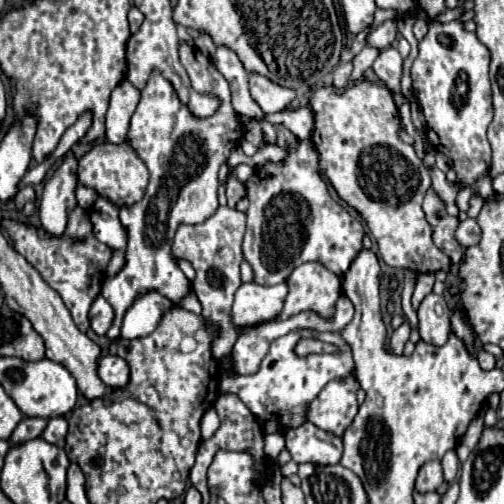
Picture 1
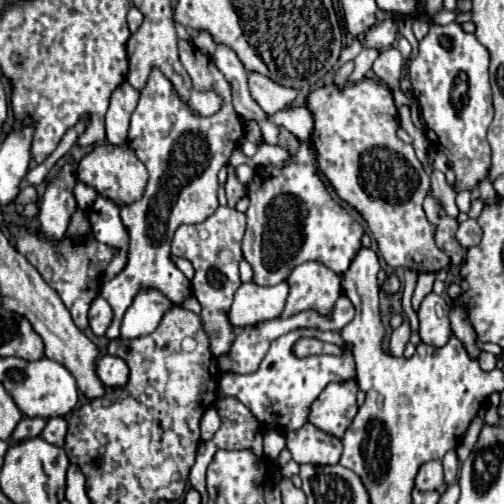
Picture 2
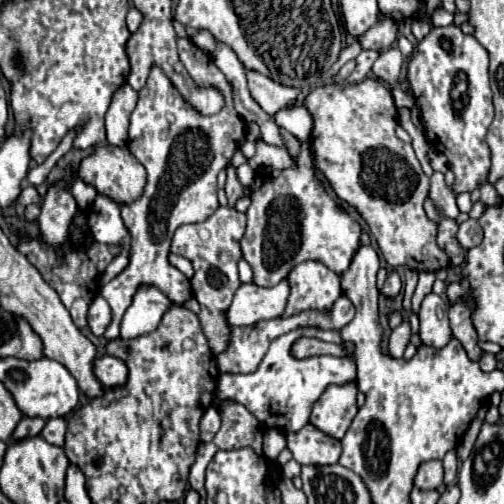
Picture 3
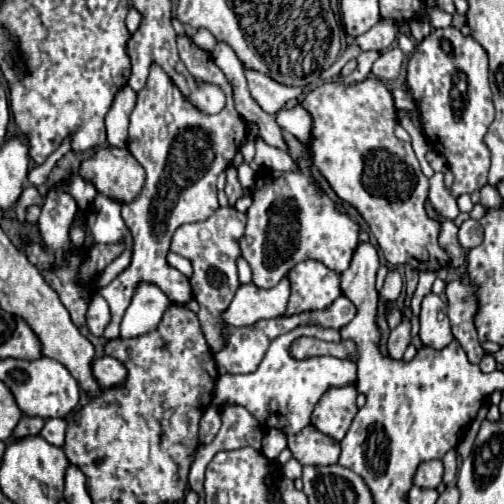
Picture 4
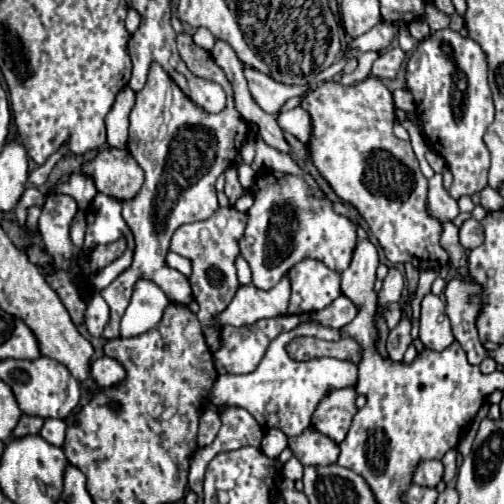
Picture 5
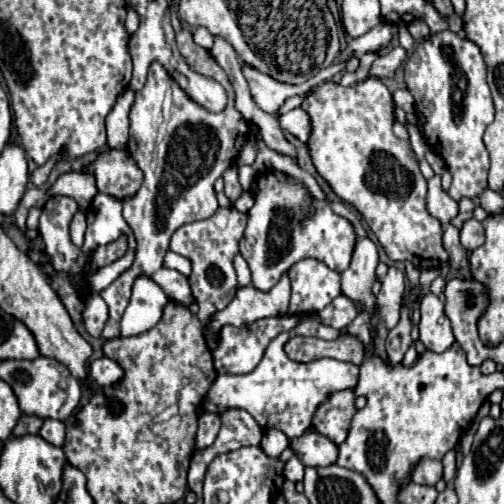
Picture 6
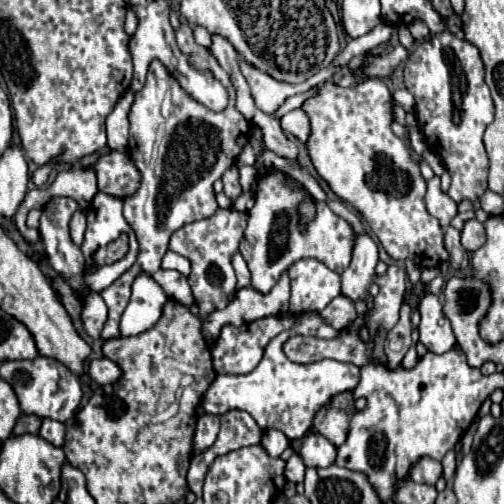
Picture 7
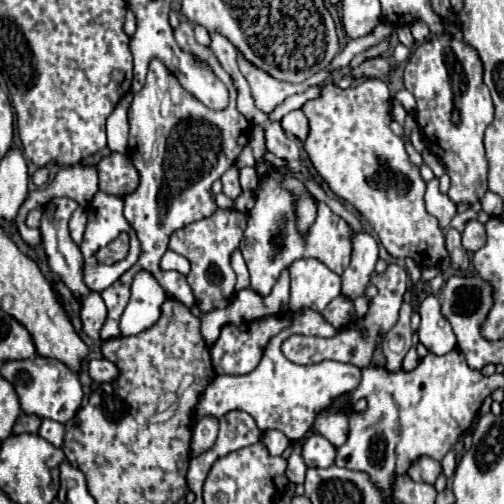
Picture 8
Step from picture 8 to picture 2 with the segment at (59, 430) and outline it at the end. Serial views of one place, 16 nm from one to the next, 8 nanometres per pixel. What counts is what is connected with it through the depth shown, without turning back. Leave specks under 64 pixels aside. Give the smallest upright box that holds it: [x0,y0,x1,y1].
[40,418,66,446]

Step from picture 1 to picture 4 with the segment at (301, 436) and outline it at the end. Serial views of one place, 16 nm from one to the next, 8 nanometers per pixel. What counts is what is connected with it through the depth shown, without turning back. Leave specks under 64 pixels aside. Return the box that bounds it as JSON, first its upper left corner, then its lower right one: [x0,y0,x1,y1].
[288,426,340,466]

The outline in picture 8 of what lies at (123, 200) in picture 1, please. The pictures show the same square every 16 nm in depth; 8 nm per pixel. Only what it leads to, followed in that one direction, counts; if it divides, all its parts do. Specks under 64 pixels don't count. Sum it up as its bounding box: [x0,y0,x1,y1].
[98,152,138,196]

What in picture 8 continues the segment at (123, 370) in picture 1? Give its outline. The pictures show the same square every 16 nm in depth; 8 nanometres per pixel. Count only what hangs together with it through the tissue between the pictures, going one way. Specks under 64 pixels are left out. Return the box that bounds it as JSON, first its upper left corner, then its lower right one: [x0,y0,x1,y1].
[86,360,118,382]

